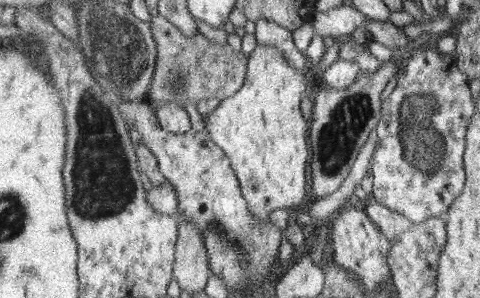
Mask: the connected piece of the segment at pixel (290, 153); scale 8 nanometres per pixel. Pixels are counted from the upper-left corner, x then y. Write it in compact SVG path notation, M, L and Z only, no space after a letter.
M256 45L248 57L248 75L243 87L227 99L221 100L217 109L209 116L202 117L206 129L213 141L225 150L230 157L232 168L236 170L240 179L240 186L245 199L249 202L249 210L259 216L267 218L275 209L297 207L307 199L307 161L309 161L309 139L307 131L309 123L301 113L303 93L309 85L309 70L295 69L285 59L285 53L279 47Z

